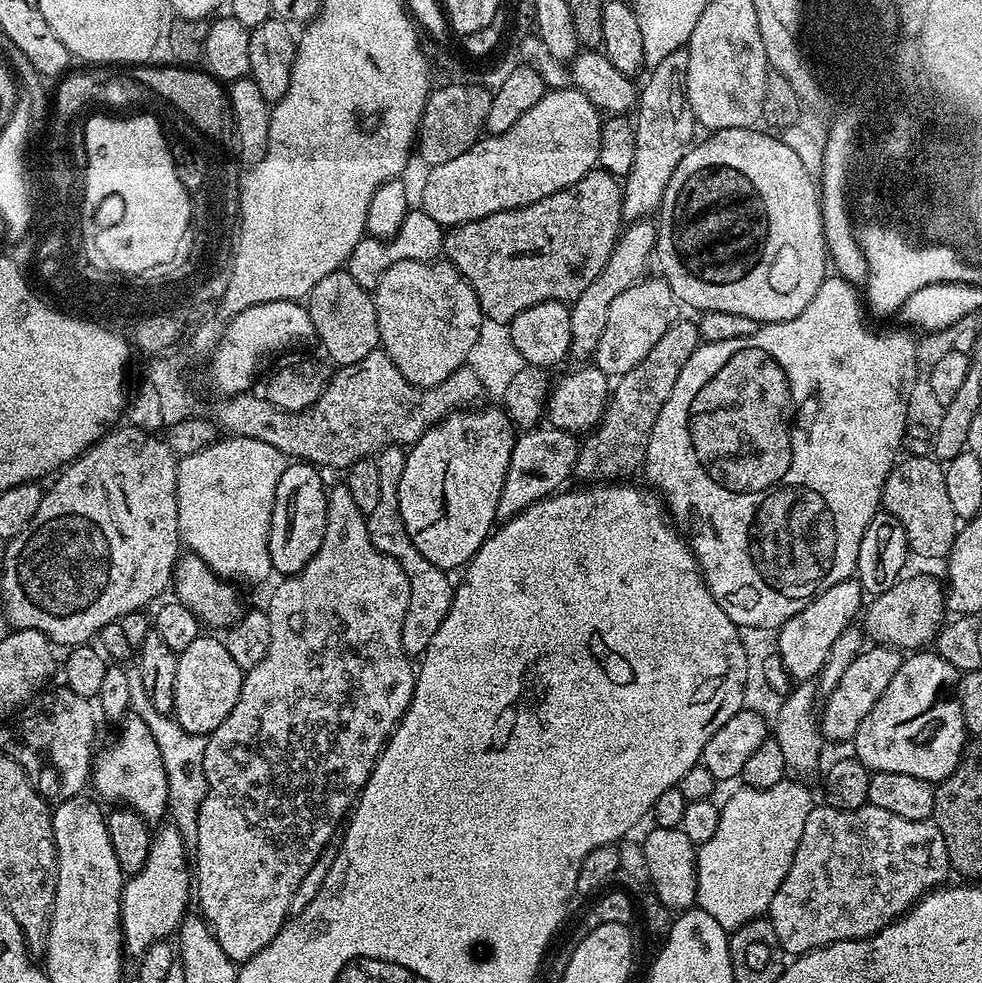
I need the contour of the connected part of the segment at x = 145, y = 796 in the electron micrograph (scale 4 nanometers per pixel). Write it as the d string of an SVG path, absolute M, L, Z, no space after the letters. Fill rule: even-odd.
M135 714L129 715L120 726L116 741L105 752L95 753L90 769L91 787L96 787L95 795L101 801L113 800L116 806L135 812L145 822L160 820L163 816L165 819L168 812L168 779L154 734L150 734L146 722Z

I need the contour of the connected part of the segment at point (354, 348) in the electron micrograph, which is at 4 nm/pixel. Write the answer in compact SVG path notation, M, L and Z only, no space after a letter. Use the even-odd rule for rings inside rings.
M348 271L326 274L326 278L322 278L322 282L318 282L318 286L314 286L314 290L308 293L306 307L315 339L320 339L320 344L324 347L325 354L333 360L333 365L362 362L366 354L380 348L378 314L373 293L358 286L358 282L350 278Z

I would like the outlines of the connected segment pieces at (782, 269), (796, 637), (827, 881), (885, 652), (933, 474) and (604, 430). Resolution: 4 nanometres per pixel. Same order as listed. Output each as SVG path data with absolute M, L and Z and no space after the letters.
M722 128L713 131L704 141L693 143L688 153L678 162L678 170L674 170L674 178L666 186L666 194L660 203L658 223L656 224L655 259L660 260L662 279L670 286L677 301L681 305L689 304L697 308L697 313L726 310L726 314L742 314L746 318L754 318L762 326L777 324L783 320L794 318L810 306L812 299L818 294L818 286L822 286L825 276L830 272L830 261L826 238L823 237L823 214L820 209L820 190L813 173L802 166L802 158L790 150L775 135L767 131L760 132L756 128Z
M849 578L830 586L830 590L822 590L818 598L814 598L806 607L798 610L794 618L784 623L778 630L778 636L780 636L778 655L793 681L815 681L819 677L826 658L830 654L830 646L834 646L842 630L853 627L855 620L852 619L856 615L856 619L861 615L860 603L863 600L866 600L866 593L860 587L860 581Z
M869 803L849 812L814 806L806 818L794 862L790 862L790 870L786 878L782 878L782 886L778 886L766 916L777 934L782 952L795 958L839 940L861 940L881 932L887 924L893 924L904 915L921 896L941 887L947 876L950 876L950 865L946 842L936 823L898 818L898 814L878 810L878 806Z
M876 646L880 648L865 647L864 651L846 666L842 678L838 678L838 686L834 686L832 692L827 693L822 711L818 716L818 727L821 737L828 740L848 740L851 741L856 735L858 726L874 710L874 706L886 694L886 686L890 686L894 674L898 674L898 666L902 659L902 652L899 648L891 646Z
M912 454L906 459L909 460L901 459L893 467L880 490L883 511L902 522L908 550L913 557L943 561L950 554L958 531L954 505L946 491L944 464L928 454Z
M682 320L675 321L646 358L613 385L603 418L579 445L573 475L582 479L580 481L622 480L643 465L654 422L673 392L682 367L701 343L699 327L693 321Z

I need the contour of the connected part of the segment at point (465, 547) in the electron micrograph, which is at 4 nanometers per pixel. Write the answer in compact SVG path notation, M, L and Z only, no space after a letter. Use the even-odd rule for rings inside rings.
M484 407L454 411L445 420L436 423L429 432L422 434L418 443L407 449L406 470L402 470L402 482L398 486L398 506L406 534L410 534L414 546L418 546L425 558L445 570L463 569L473 554L484 545L497 523L495 510L498 496L517 437L514 435L514 425L503 407Z

